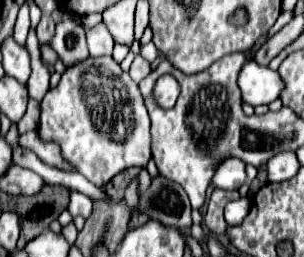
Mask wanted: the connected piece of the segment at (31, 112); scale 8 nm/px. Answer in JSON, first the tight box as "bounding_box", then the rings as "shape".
{"bounding_box":[18,99,40,133],"shape":[[[30,99],[24,117],[18,121],[18,131],[24,133],[24,131],[30,131],[30,129],[36,129],[38,127],[38,113],[40,113],[38,101],[36,99]]]}

